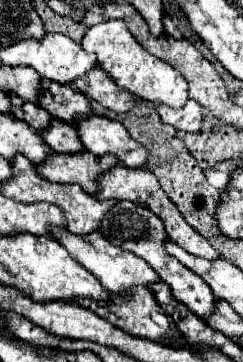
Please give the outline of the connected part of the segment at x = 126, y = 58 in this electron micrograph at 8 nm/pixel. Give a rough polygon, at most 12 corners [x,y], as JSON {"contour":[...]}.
{"contour":[[123,21],[89,27],[81,47],[141,99],[179,109],[187,81]]}

